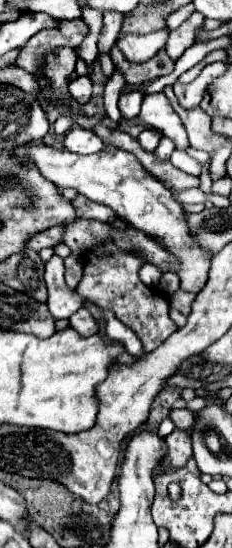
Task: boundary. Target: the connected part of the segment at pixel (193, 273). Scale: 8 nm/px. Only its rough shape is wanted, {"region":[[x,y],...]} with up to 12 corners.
{"region":[[25,146],[59,190],[75,188],[181,260],[197,294],[211,258],[183,206],[135,154]]}

